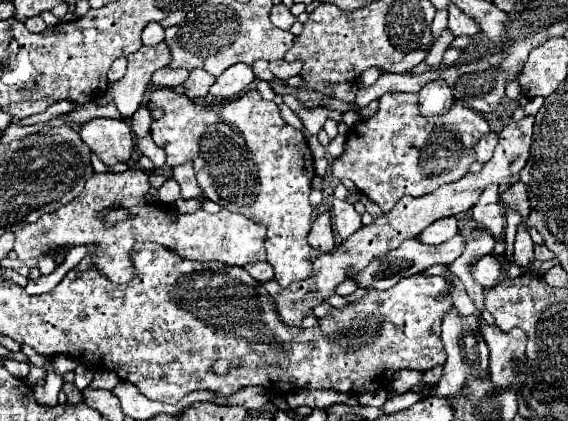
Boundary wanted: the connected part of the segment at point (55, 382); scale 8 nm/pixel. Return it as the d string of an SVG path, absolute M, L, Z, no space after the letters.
M47 369L45 383L41 387L33 387L33 393L35 393L37 403L57 405L57 395L61 391L61 385L63 385L63 377L57 375L53 369Z

